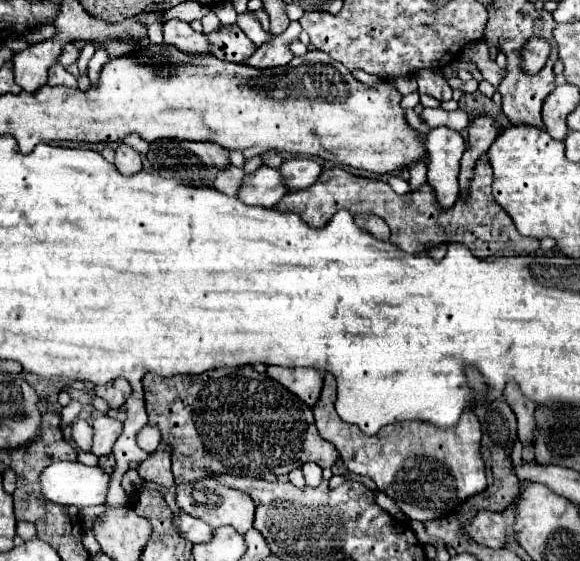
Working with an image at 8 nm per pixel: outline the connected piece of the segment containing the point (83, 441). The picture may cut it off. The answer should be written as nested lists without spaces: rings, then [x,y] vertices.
[[[76,420],[72,424],[72,438],[76,442],[76,446],[84,452],[90,452],[92,448],[92,426],[86,420]]]

